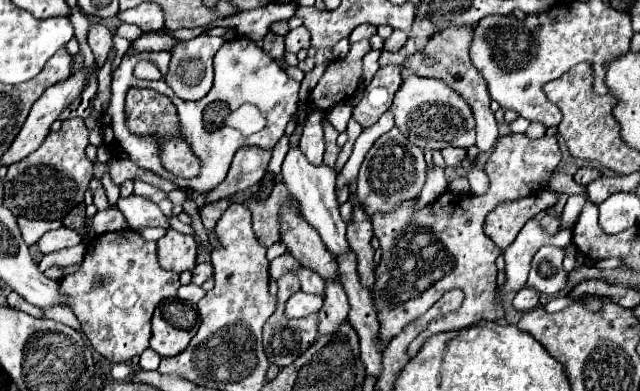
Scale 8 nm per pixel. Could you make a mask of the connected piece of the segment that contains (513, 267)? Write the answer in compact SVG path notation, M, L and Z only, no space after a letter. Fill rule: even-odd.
M530 218L524 228L518 232L516 240L510 244L510 248L504 252L506 258L506 284L498 290L500 300L502 294L510 292L510 290L520 290L526 284L528 278L528 270L530 270L530 260L536 254L536 250L540 246L546 244L556 244L560 248L568 246L572 242L572 232L570 230L560 230L556 234L548 234L540 220Z

